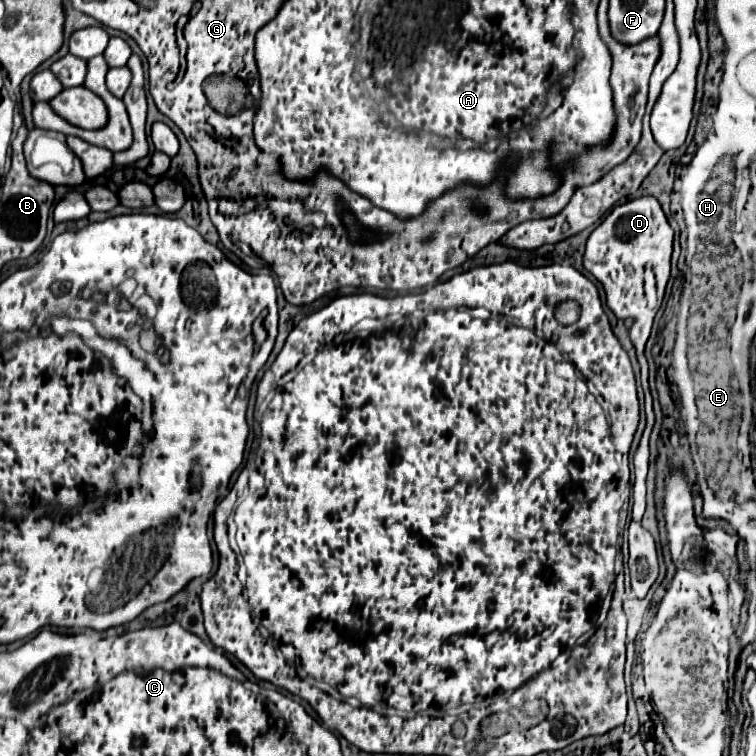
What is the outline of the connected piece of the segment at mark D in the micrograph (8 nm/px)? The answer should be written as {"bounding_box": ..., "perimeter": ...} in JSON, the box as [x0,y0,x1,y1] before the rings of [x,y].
{"bounding_box":[583,196,673,380],"perimeter":[[[647,196],[647,198],[635,198],[621,206],[615,206],[609,212],[609,216],[591,232],[591,236],[587,238],[585,254],[583,254],[585,270],[591,272],[603,284],[609,310],[619,320],[625,320],[625,318],[635,320],[629,334],[631,334],[631,342],[637,350],[637,360],[641,366],[643,380],[647,378],[647,360],[645,360],[643,350],[645,350],[645,342],[651,332],[653,316],[657,312],[657,306],[651,306],[643,292],[643,268],[645,268],[647,260],[659,260],[655,264],[653,272],[655,272],[655,280],[657,280],[657,286],[655,286],[657,302],[661,302],[667,280],[669,280],[669,262],[661,262],[661,260],[667,260],[667,256],[671,256],[671,252],[673,252],[673,228],[669,226],[659,202],[653,196]]]}

